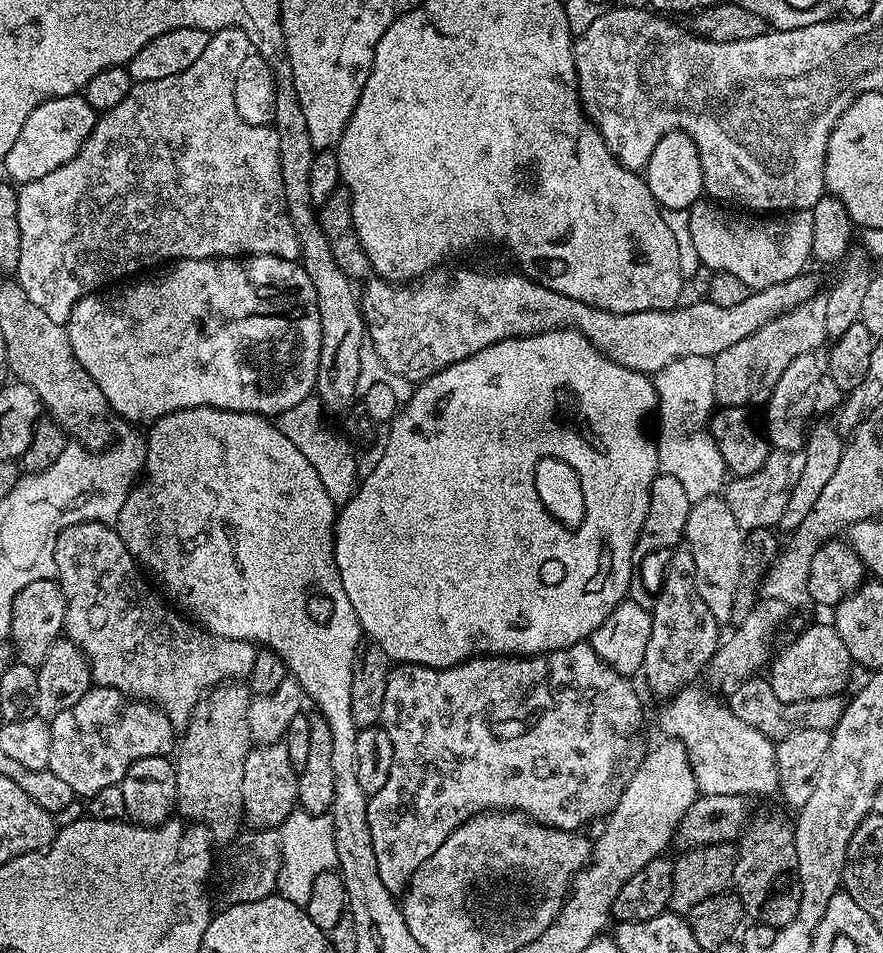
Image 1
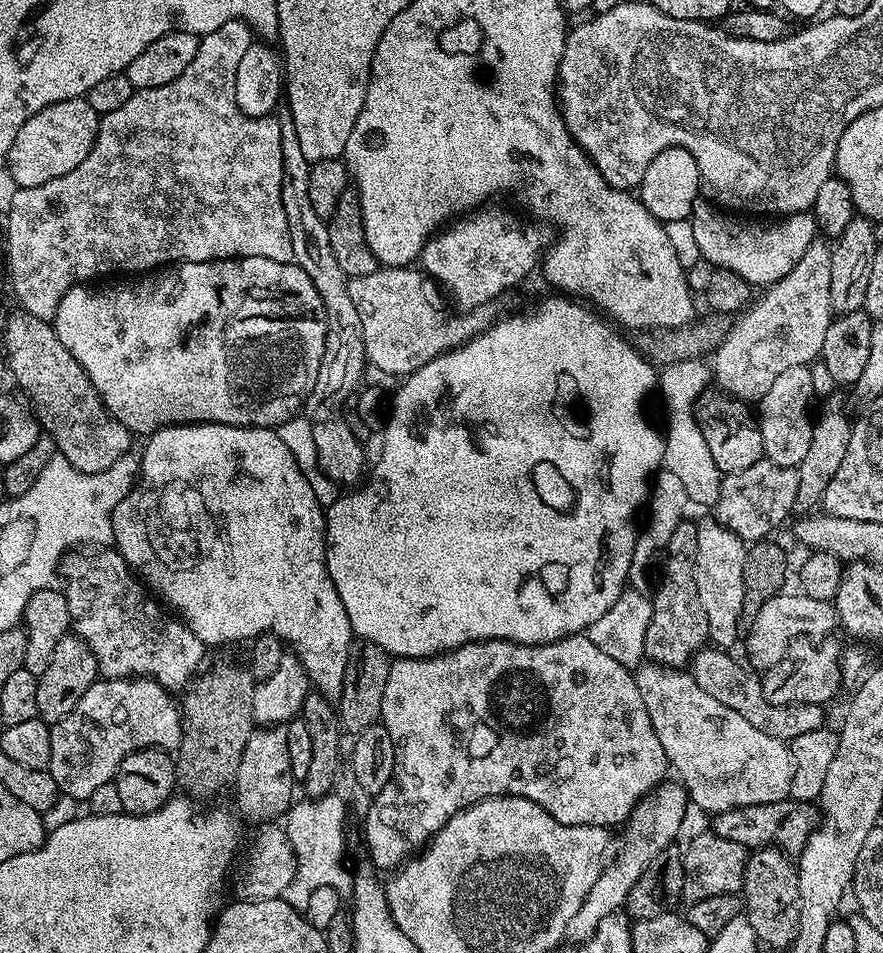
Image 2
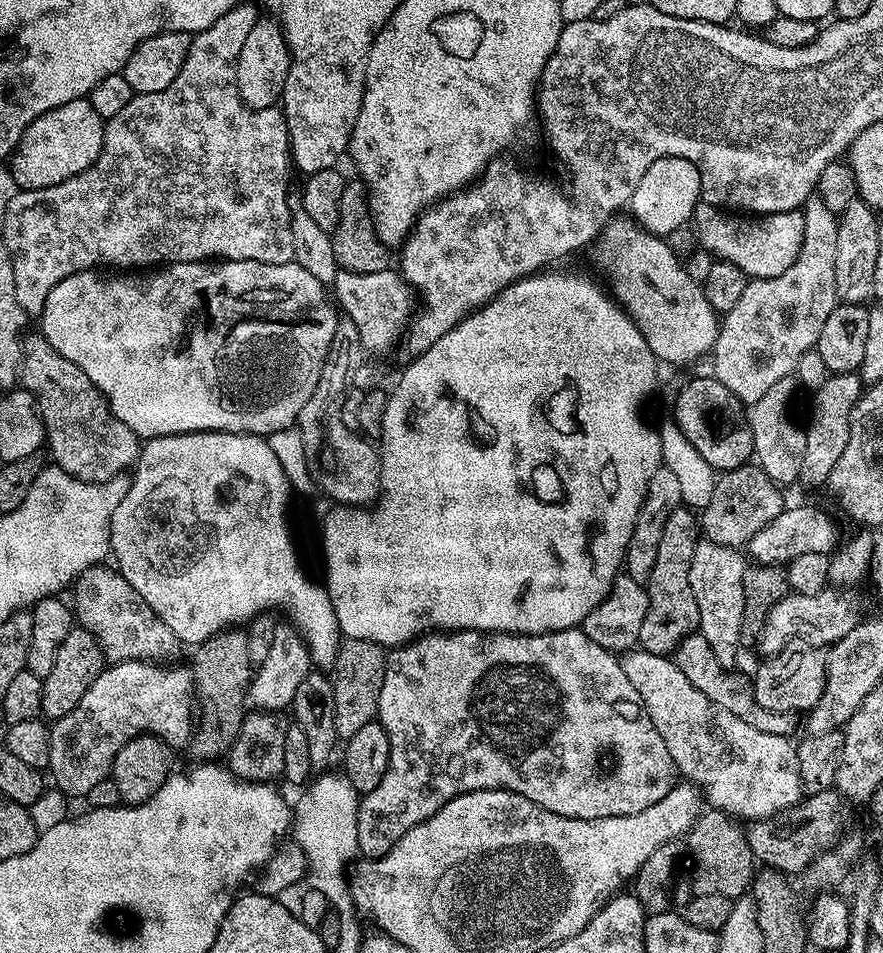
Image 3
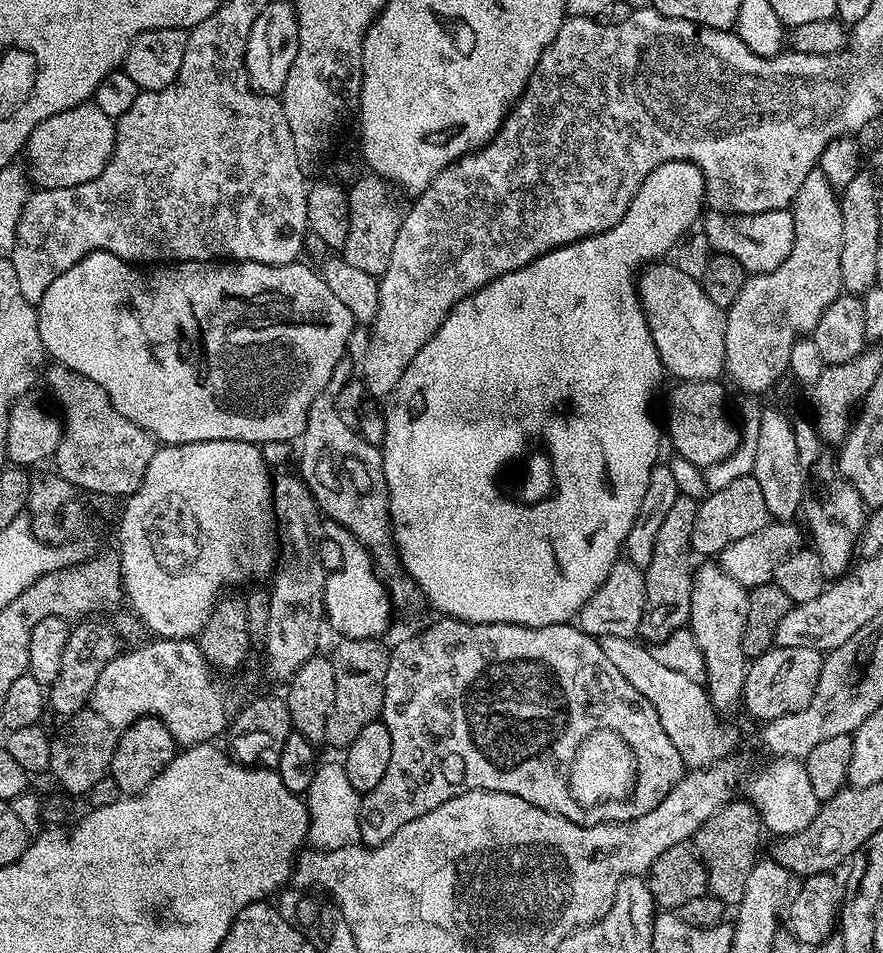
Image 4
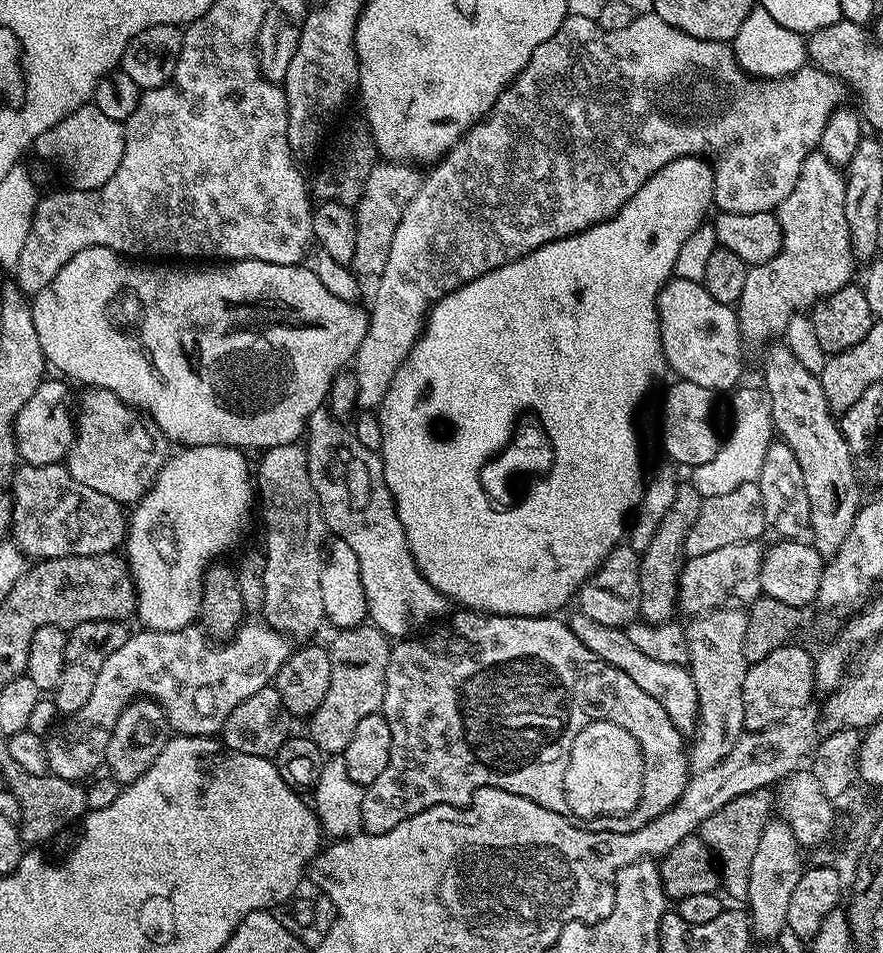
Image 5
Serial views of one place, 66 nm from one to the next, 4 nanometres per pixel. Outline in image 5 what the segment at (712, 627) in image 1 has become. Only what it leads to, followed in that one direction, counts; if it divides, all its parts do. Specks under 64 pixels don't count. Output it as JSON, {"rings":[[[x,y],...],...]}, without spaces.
{"rings":[[[680,482],[676,485],[674,503],[670,510],[666,510],[658,530],[650,546],[640,557],[640,595],[639,619],[646,624],[666,624],[673,619],[672,615],[678,612],[678,597],[680,595],[680,571],[684,569],[684,543],[686,534],[690,534],[690,526],[694,526],[698,519],[698,510],[702,510],[705,497],[698,494],[698,490],[690,482]]]}

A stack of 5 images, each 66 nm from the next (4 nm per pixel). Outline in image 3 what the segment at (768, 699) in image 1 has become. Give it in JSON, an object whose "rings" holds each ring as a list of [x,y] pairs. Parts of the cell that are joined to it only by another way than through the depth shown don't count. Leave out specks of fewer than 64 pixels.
{"rings":[[[698,630],[682,638],[674,653],[674,659],[682,674],[686,674],[688,681],[698,686],[698,690],[702,690],[702,694],[706,694],[710,702],[722,706],[722,710],[730,710],[730,714],[735,714],[737,718],[742,718],[742,722],[754,726],[754,730],[763,730],[765,734],[787,737],[793,735],[792,731],[795,730],[798,720],[797,713],[766,710],[766,706],[758,706],[756,696],[752,692],[752,680],[736,672],[737,670],[723,668],[714,650],[710,650],[710,642],[706,642],[706,638]]]}

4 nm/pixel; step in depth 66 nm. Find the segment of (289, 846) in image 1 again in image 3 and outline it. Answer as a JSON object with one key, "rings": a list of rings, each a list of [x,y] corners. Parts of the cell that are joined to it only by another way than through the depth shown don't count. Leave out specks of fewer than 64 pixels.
{"rings":[[[342,774],[328,775],[317,775],[301,791],[305,792],[301,794],[300,801],[294,804],[294,842],[298,846],[302,846],[302,850],[306,854],[308,875],[301,883],[286,886],[286,890],[280,892],[278,899],[282,906],[286,906],[286,910],[297,914],[302,910],[302,898],[309,893],[326,894],[329,905],[335,911],[337,908],[340,912],[349,911],[351,913],[354,908],[350,880],[346,873],[353,861],[357,859],[360,850],[358,846],[358,810],[361,797]]]}

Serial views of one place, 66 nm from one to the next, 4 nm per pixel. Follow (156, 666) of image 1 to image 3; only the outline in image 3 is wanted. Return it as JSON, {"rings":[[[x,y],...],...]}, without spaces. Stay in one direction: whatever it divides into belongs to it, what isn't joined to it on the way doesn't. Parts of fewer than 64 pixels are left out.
{"rings":[[[97,566],[88,568],[74,581],[76,604],[74,603],[74,620],[79,627],[90,630],[104,651],[108,662],[121,660],[150,660],[164,662],[178,649],[174,630],[142,602],[142,598],[126,582],[126,578],[115,567]]]}

